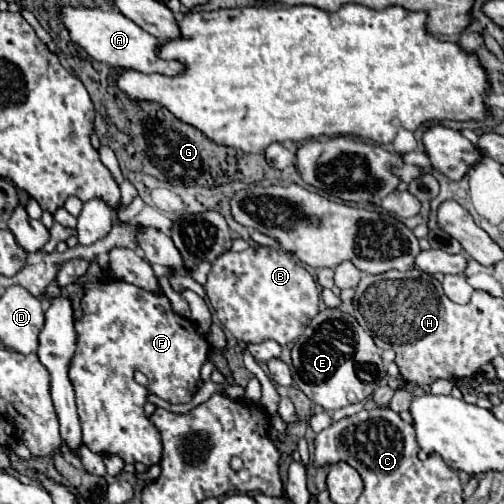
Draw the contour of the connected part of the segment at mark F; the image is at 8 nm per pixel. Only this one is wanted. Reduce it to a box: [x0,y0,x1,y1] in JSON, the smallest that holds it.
[69,281,209,467]

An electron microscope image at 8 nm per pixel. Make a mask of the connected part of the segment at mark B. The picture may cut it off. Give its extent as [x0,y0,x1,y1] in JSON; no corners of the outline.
[207,245,321,345]

